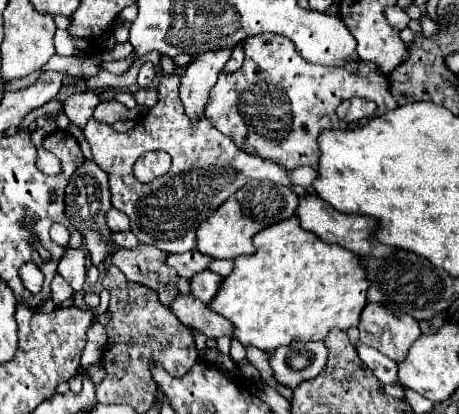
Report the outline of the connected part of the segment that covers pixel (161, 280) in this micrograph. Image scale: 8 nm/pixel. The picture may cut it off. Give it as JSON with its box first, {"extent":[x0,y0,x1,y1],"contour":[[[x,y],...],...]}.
{"extent":[111,246,177,306],"contour":[[[143,246],[137,248],[117,248],[111,254],[111,264],[115,264],[129,282],[147,286],[157,292],[159,300],[169,306],[169,302],[177,296],[177,274],[165,264],[165,252],[161,252],[155,246]]]}

